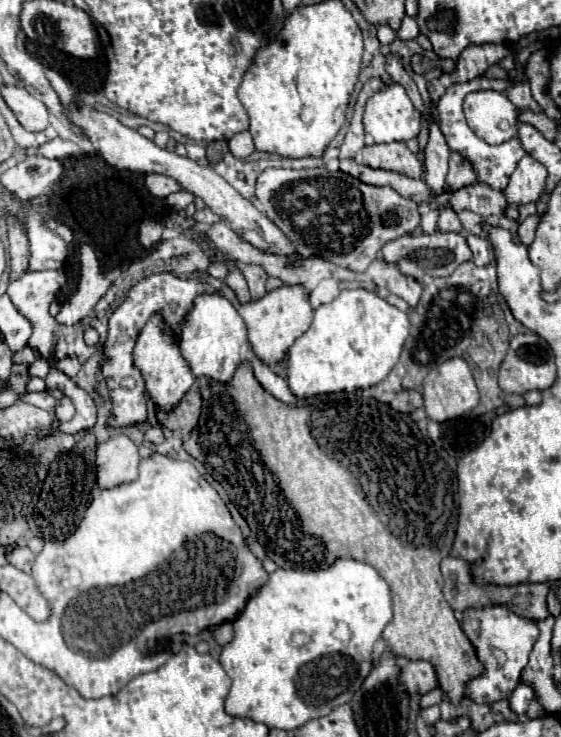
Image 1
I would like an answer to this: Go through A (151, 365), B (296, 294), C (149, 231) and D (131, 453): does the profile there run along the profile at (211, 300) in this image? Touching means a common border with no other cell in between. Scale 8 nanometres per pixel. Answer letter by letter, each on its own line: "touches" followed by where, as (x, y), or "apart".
A: touches (185, 360)
B: touches (243, 321)
C: apart
D: apart

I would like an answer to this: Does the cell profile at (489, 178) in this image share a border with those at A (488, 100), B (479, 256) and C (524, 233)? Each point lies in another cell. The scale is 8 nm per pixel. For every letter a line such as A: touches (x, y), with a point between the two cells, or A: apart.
A: touches (471, 128)
B: apart
C: apart

